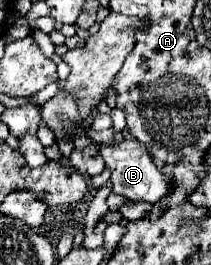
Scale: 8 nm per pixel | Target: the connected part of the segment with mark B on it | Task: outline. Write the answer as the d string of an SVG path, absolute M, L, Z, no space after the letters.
M125 138L115 146L101 146L99 150L105 160L105 166L111 170L111 182L113 182L115 194L121 194L129 200L145 200L145 202L155 204L169 192L169 182L157 170L151 156L147 154L147 148L143 148L143 144L139 144L139 140Z

